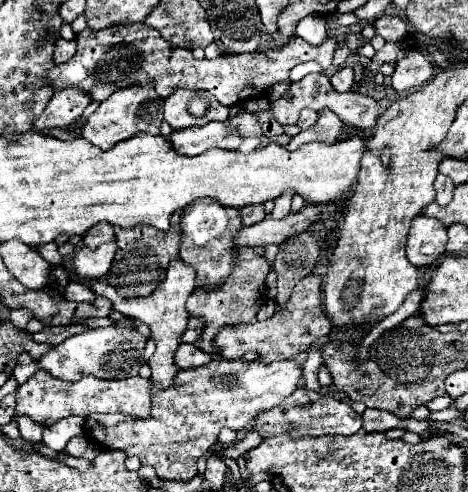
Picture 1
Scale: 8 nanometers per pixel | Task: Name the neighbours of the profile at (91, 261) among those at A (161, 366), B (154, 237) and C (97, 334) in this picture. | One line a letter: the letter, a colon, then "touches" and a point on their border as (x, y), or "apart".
A: touches (95, 280)
B: touches (112, 261)
C: apart

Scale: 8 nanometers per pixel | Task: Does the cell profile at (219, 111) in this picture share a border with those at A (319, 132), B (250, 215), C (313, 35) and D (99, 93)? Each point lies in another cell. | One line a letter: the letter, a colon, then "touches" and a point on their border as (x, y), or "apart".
A: apart
B: apart
C: apart
D: touches (199, 89)

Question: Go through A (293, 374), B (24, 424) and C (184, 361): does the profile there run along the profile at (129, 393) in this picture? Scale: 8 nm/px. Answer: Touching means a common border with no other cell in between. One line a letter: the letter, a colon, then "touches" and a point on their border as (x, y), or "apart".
A: touches (126, 413)
B: touches (30, 418)
C: apart

